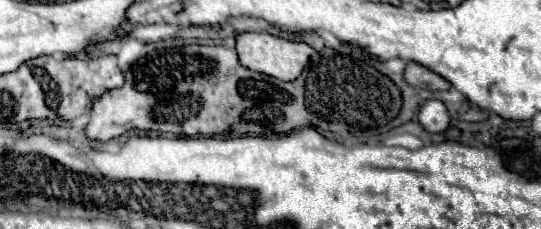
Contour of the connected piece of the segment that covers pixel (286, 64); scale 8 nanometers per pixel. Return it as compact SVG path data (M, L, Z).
M246 32L246 34L238 34L236 36L236 52L240 58L240 64L254 70L254 72L262 72L266 76L278 78L278 80L296 80L302 74L304 68L310 64L320 66L321 55L310 48L304 42L292 42L280 36L272 36L268 32Z

